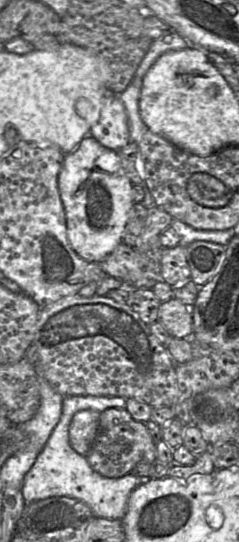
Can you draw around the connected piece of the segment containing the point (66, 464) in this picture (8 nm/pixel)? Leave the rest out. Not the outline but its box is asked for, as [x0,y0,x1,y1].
[22,396,150,520]

